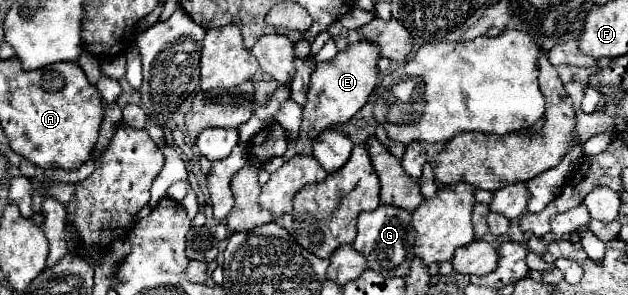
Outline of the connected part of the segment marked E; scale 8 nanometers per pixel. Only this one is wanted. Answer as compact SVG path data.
M356 41L350 43L344 51L340 51L332 61L324 61L316 65L308 87L308 101L302 107L304 115L302 115L300 135L296 141L298 153L310 155L312 141L316 135L320 135L324 129L346 123L358 109L366 105L370 93L378 83L378 59L380 59L380 49L376 49L376 45L368 45L366 41Z

